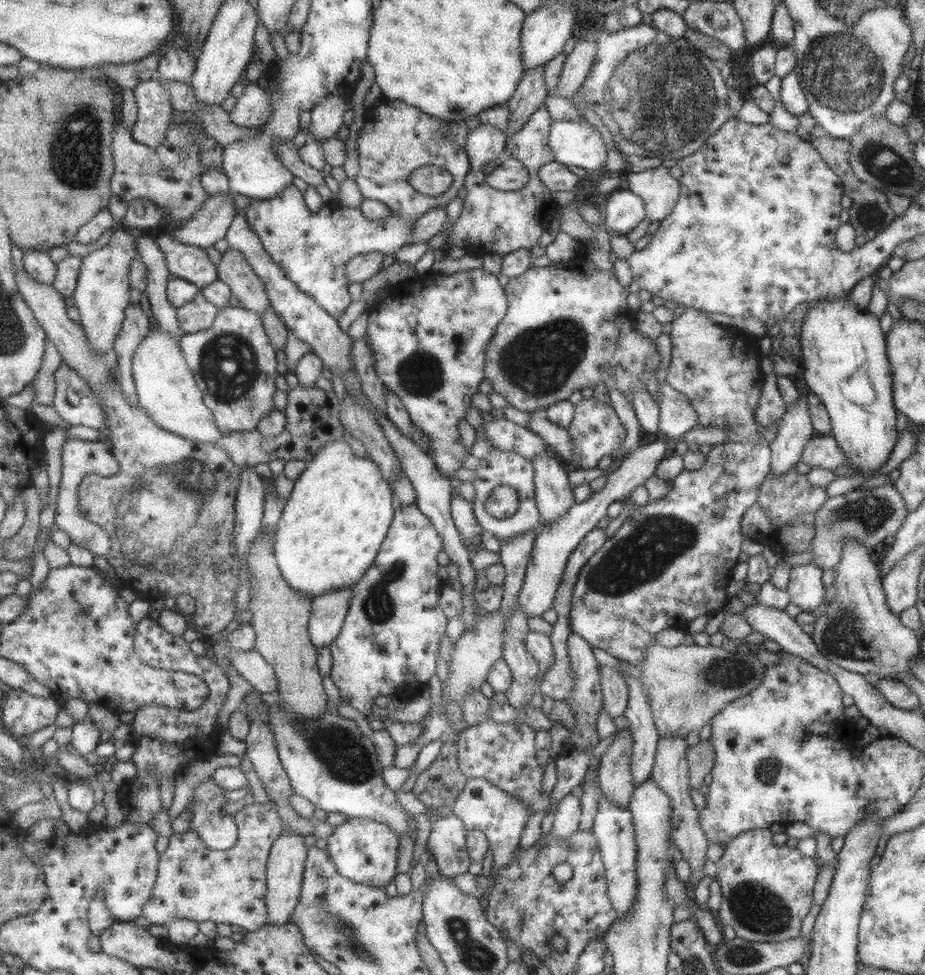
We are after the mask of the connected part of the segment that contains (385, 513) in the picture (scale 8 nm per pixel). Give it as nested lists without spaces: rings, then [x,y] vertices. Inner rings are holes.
[[[335,440],[323,445],[295,482],[275,526],[275,554],[283,576],[299,594],[315,598],[355,586],[375,564],[396,515],[394,491],[378,465],[371,458],[357,456],[347,440]]]

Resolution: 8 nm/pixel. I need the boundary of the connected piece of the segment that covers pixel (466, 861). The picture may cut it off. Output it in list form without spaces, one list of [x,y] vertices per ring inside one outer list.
[[[454,813],[441,816],[434,825],[430,834],[427,849],[430,857],[438,863],[440,874],[452,878],[457,874],[469,872],[469,868],[474,864],[468,850],[468,829],[466,823]]]

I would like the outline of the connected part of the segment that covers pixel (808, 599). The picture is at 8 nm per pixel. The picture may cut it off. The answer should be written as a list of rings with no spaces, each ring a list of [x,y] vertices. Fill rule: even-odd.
[[[797,563],[790,569],[789,582],[785,590],[791,596],[791,604],[801,608],[802,612],[812,613],[825,598],[825,586],[821,582],[821,571],[813,563]]]

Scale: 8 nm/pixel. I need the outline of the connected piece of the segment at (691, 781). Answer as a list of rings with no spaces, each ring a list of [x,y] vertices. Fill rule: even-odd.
[[[699,740],[695,745],[687,747],[685,760],[688,766],[688,785],[698,790],[703,778],[710,773],[715,758],[715,750],[709,740]]]

